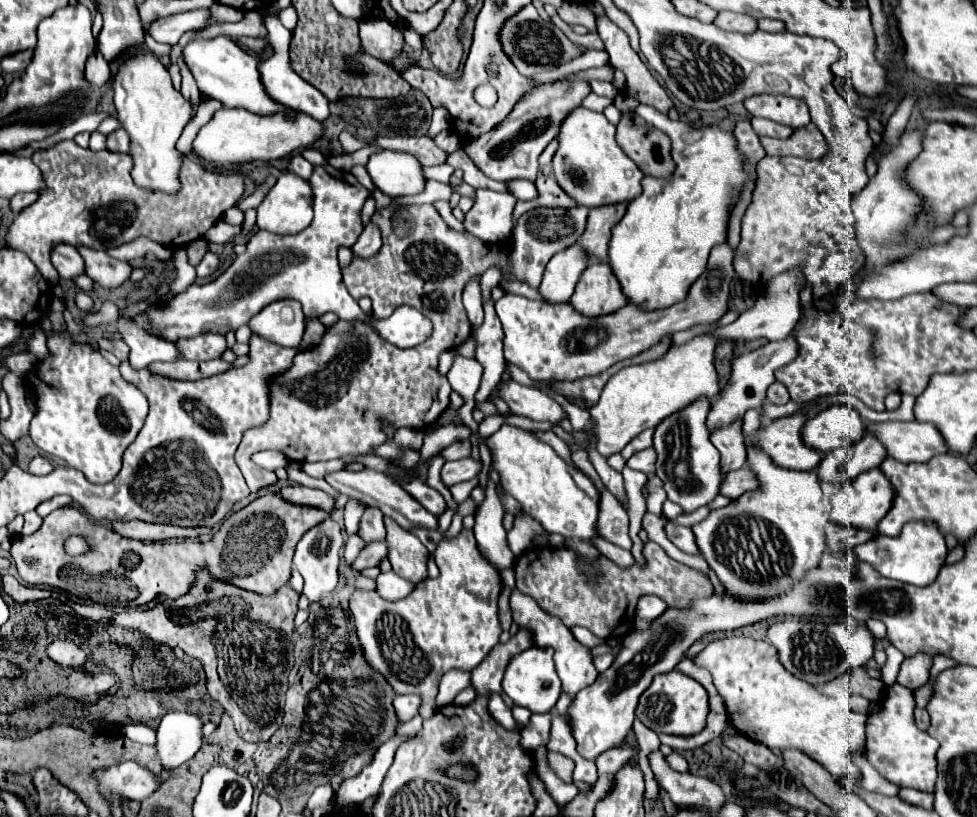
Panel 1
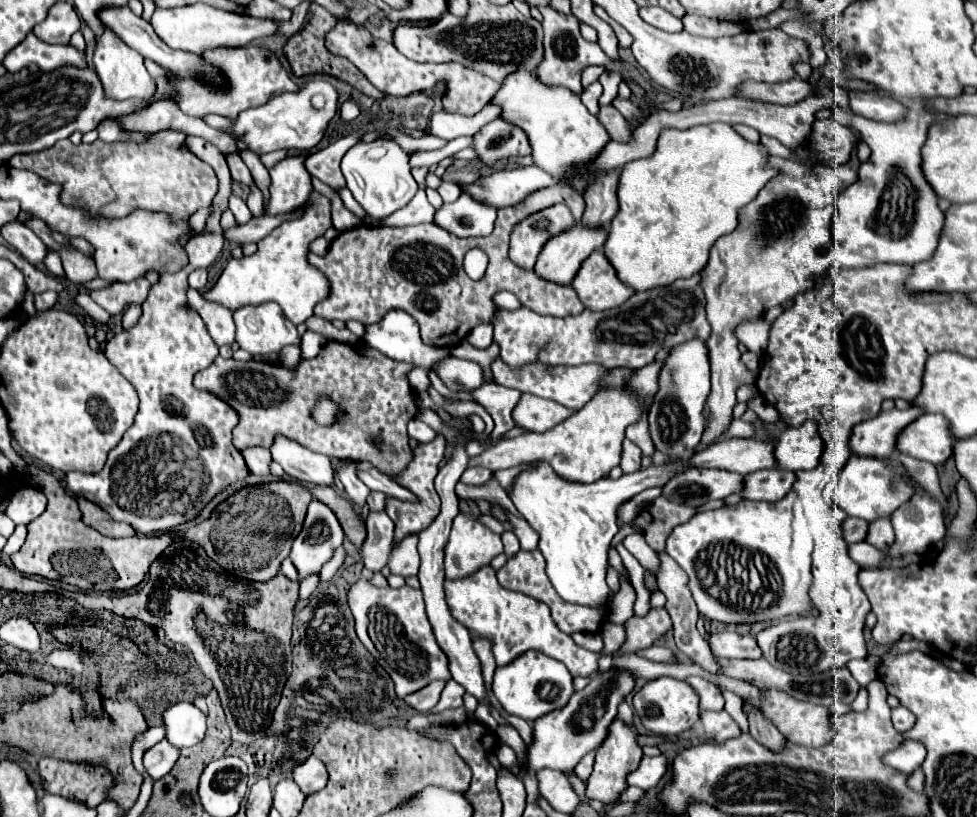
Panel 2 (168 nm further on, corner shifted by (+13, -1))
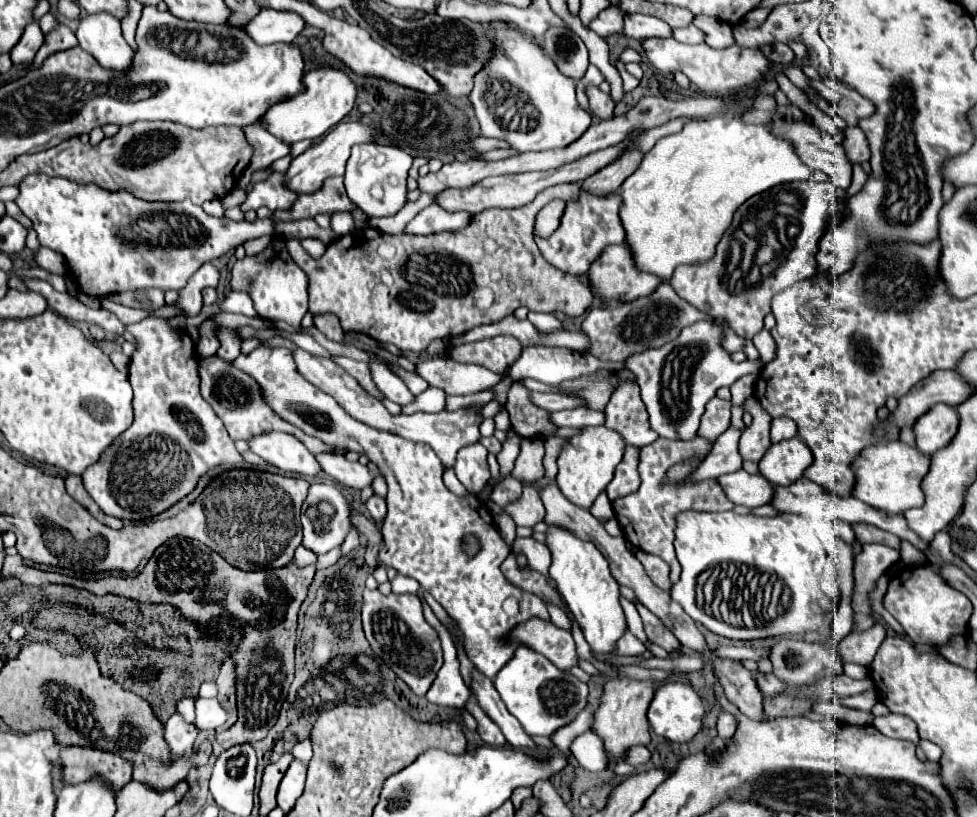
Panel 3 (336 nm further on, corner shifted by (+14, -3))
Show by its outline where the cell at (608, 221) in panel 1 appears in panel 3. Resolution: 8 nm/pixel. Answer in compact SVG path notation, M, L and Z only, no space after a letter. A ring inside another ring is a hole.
M629 146L613 164L607 164L605 168L597 170L597 174L589 176L583 182L583 188L597 196L605 196L619 190L619 186L637 170L641 158L643 158L641 150L637 146Z

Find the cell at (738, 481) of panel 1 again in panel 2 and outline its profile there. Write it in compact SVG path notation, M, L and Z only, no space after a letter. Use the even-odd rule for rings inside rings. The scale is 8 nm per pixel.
M758 470L752 474L746 474L742 480L742 490L738 492L744 500L768 500L776 502L784 498L794 484L796 476L788 470Z

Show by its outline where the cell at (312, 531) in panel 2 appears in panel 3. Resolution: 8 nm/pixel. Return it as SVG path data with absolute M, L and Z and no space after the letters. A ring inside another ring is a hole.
M313 482L309 488L309 494L305 498L305 504L301 506L303 544L309 550L313 550L315 554L325 554L331 548L339 546L351 528L351 520L349 520L351 510L353 510L351 502L341 494L339 488L325 484L325 482Z

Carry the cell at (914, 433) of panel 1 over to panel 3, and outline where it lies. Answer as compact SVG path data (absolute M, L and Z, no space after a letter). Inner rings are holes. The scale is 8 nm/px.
M933 406L927 414L917 418L913 426L917 448L927 456L933 456L933 452L945 448L957 434L957 420L959 414L953 406Z

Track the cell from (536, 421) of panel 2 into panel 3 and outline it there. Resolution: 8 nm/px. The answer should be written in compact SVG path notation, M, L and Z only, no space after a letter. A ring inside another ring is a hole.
M575 408L575 410L561 410L553 412L551 420L555 426L569 426L569 428L587 428L587 426L601 426L605 424L605 414L591 410L591 408Z

